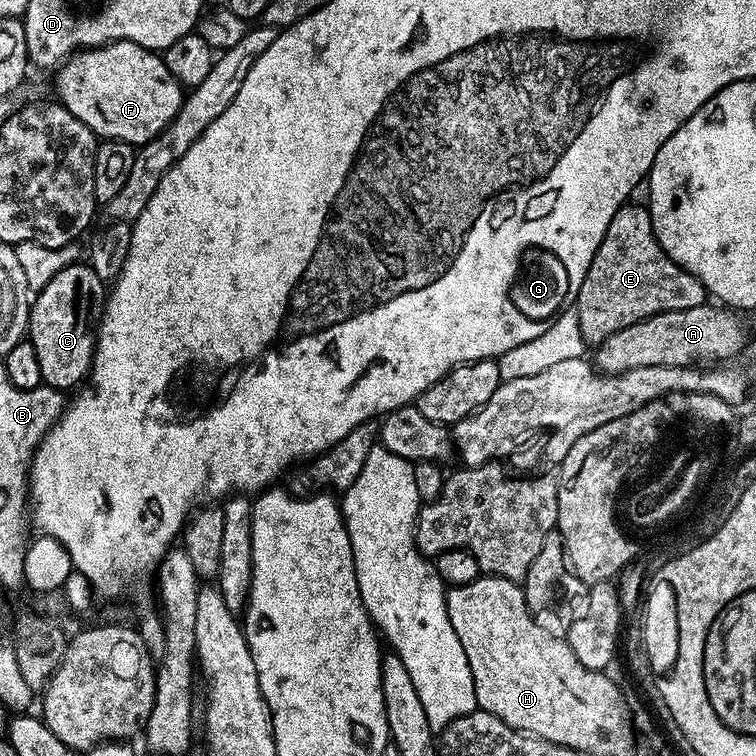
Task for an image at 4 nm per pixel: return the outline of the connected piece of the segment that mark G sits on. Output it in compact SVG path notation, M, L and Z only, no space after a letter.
M528 244L528 248L520 248L520 253L516 256L516 272L512 272L512 280L508 280L508 284L512 284L512 292L506 292L504 288L508 304L512 304L512 308L516 308L516 312L520 312L520 316L524 316L532 328L540 328L540 336L546 334L550 326L554 326L558 317L576 299L573 292L568 292L568 256L560 256L556 248L544 248L544 244Z

